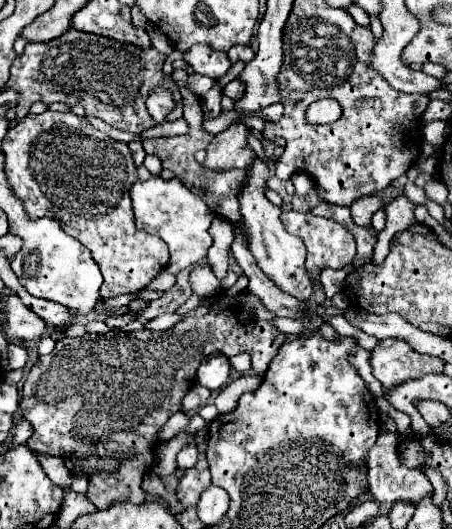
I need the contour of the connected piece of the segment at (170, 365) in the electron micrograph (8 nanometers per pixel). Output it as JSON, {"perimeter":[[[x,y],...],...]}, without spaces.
{"perimeter":[[[218,292],[212,298],[204,298],[196,310],[188,312],[186,318],[170,330],[118,330],[56,342],[56,348],[48,356],[40,356],[38,362],[30,368],[22,386],[22,416],[34,426],[34,434],[28,440],[30,448],[38,454],[60,458],[118,458],[120,465],[117,473],[96,472],[88,476],[90,484],[86,498],[98,508],[108,508],[110,502],[118,500],[142,504],[146,500],[146,492],[142,490],[142,476],[150,472],[154,464],[154,450],[158,448],[156,436],[168,418],[180,410],[182,398],[188,394],[202,358],[214,352],[220,352],[228,358],[240,352],[248,352],[252,356],[252,370],[262,376],[286,340],[286,334],[272,326],[272,318],[274,314],[266,310],[252,292],[242,292],[238,296],[226,296],[224,292]]]}

